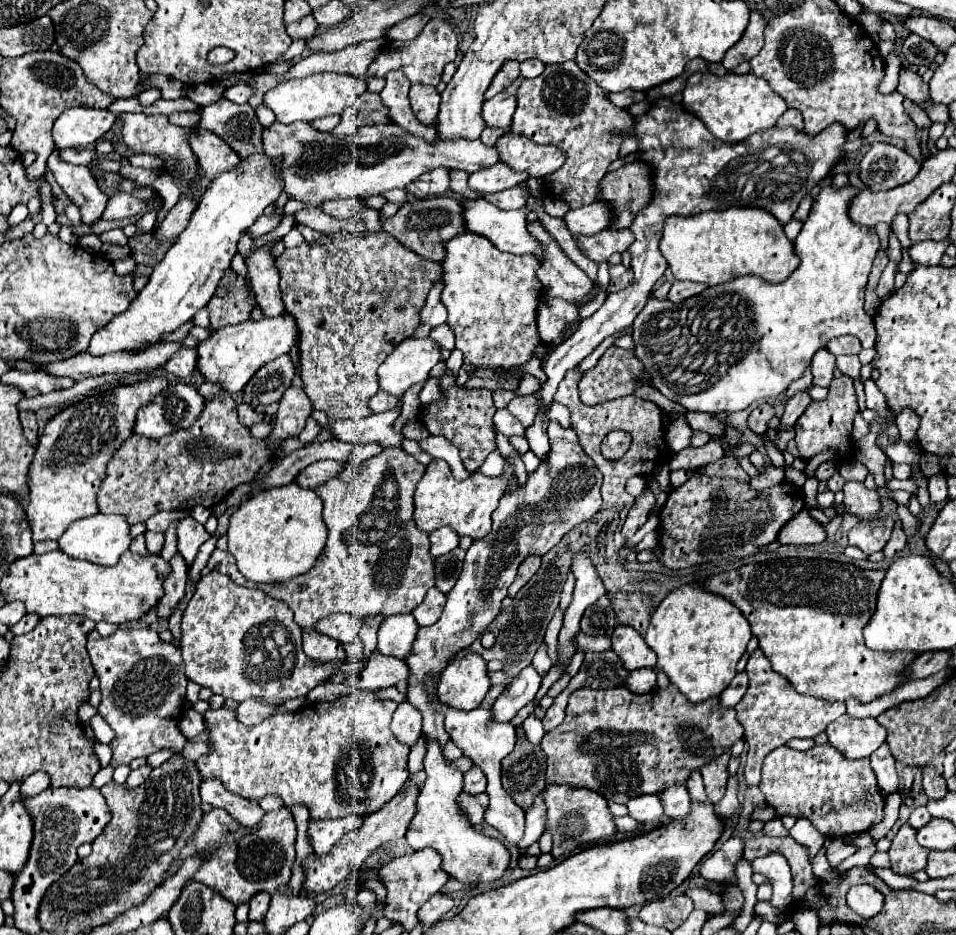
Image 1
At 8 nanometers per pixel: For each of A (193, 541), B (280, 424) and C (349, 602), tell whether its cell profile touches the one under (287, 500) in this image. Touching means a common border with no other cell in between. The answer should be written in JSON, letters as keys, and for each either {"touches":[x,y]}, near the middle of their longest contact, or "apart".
{"A":"apart","B":"apart","C":{"touches":[320,553]}}

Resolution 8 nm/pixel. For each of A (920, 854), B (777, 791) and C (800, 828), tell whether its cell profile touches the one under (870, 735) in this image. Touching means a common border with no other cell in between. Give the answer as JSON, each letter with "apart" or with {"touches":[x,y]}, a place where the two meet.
{"A":"apart","B":{"touches":[843,754]},"C":"apart"}

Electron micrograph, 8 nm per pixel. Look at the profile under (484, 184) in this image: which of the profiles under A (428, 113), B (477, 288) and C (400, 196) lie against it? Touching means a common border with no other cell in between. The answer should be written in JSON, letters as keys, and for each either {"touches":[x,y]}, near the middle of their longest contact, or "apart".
{"A":"apart","B":"apart","C":"apart"}

